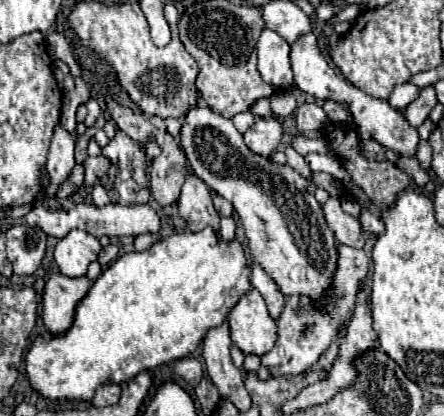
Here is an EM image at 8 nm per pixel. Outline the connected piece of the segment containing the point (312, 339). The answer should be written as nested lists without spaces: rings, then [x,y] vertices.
[[[337,244],[337,250],[339,250],[339,262],[337,262],[337,272],[335,272],[335,282],[333,282],[335,290],[329,290],[327,296],[323,298],[325,312],[315,312],[309,298],[305,298],[305,296],[287,298],[285,310],[277,322],[277,342],[265,356],[261,356],[261,364],[265,368],[269,368],[271,376],[305,374],[319,360],[319,356],[329,348],[329,344],[333,342],[337,332],[343,328],[345,320],[351,318],[357,284],[367,278],[369,258],[363,250],[355,250],[355,248],[349,248],[343,244]]]

